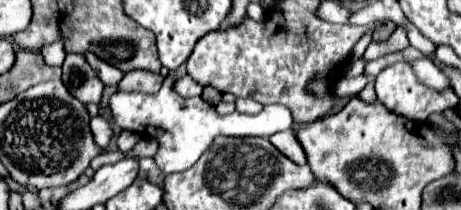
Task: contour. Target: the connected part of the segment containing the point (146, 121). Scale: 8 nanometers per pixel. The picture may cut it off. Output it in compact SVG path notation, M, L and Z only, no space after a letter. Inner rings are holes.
M165 77L161 89L153 95L145 93L113 93L109 99L109 109L113 115L113 121L127 131L133 131L137 135L151 135L159 144L159 150L154 160L163 173L181 173L189 169L203 151L211 145L213 137L217 135L231 135L231 137L271 137L277 131L285 131L293 127L293 115L287 107L281 105L265 105L261 113L257 115L217 115L215 107L207 103L203 97L191 97L183 99L177 93L173 93L173 77Z

